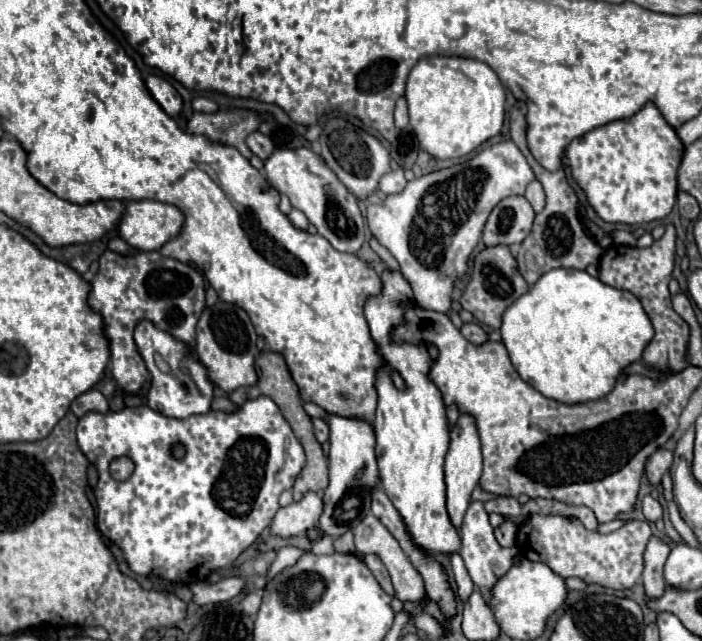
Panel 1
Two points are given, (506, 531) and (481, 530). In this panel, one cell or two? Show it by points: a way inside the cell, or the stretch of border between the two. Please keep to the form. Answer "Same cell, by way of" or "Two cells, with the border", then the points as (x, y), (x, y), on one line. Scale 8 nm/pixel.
Two cells, with the border (494, 529), (495, 538), (503, 548), (514, 547)

